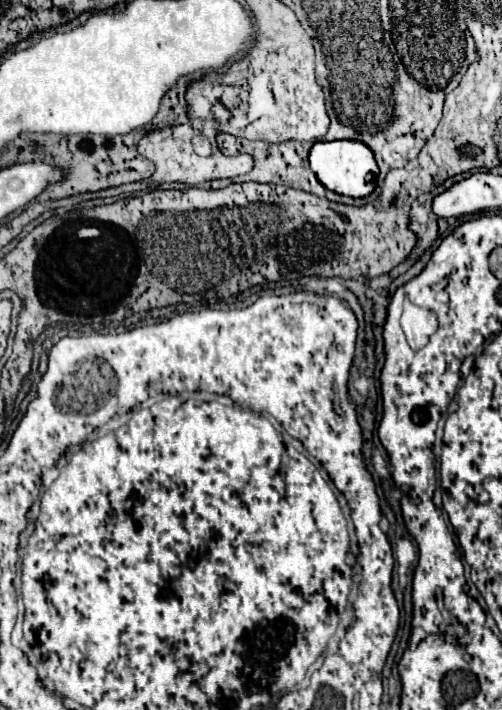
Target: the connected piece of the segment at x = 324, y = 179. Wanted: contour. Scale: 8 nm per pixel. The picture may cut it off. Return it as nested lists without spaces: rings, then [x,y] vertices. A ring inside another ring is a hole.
[[[324,140],[324,142],[314,142],[310,148],[310,168],[316,174],[316,178],[332,192],[352,196],[352,198],[362,198],[368,196],[374,186],[376,186],[376,174],[378,166],[374,160],[372,150],[358,142],[358,140]]]

